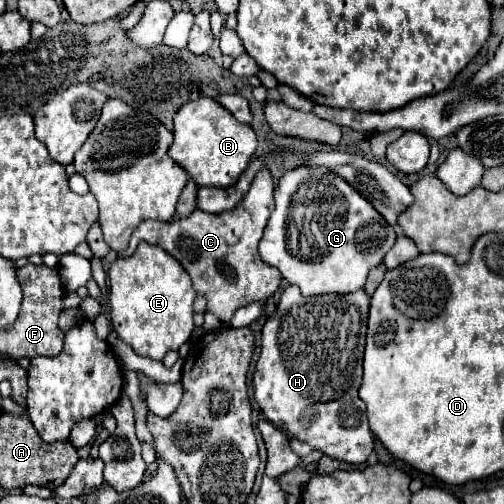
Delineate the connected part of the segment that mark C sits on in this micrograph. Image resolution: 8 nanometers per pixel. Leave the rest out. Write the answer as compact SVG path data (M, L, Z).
M260 167L242 203L238 203L240 207L224 213L206 213L196 209L190 217L174 223L142 221L130 237L130 245L125 251L118 253L118 257L131 256L140 241L148 241L166 249L190 273L196 291L208 297L208 311L212 311L220 321L230 321L236 309L254 301L264 303L270 295L278 291L282 283L282 275L274 267L262 263L258 255L258 243L270 219L270 211L274 211L272 193L272 175L268 167Z

